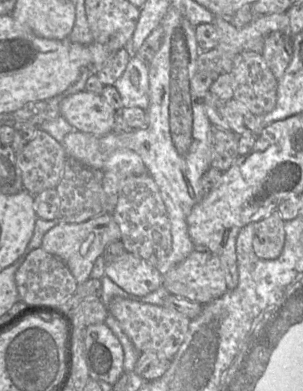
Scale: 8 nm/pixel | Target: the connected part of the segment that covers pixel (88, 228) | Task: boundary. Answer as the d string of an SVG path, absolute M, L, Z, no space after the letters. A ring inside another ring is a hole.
M103 213L82 223L58 223L45 233L41 248L63 260L78 284L81 284L90 278L94 262L102 256L106 246L120 239L117 222L110 213Z

